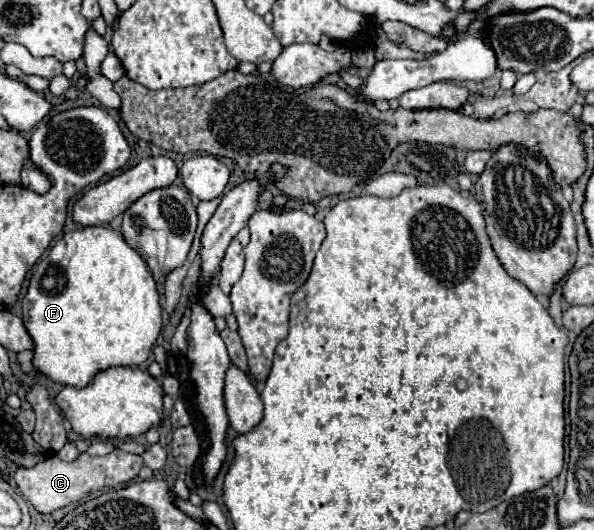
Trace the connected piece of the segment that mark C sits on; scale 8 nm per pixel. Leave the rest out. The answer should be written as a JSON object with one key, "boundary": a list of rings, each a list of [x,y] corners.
{"boundary":[[[114,448],[106,456],[90,456],[84,452],[76,462],[62,462],[56,456],[48,456],[44,462],[34,468],[18,468],[16,470],[16,486],[22,496],[40,512],[50,514],[58,508],[64,508],[72,502],[78,502],[102,488],[112,488],[118,484],[126,484],[138,476],[142,468],[142,458],[136,454],[128,454],[120,448]]]}

